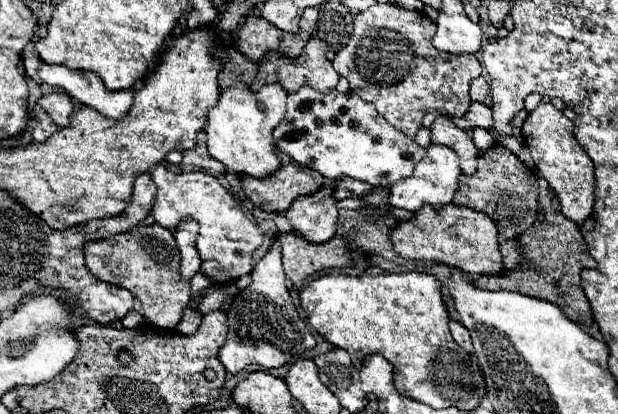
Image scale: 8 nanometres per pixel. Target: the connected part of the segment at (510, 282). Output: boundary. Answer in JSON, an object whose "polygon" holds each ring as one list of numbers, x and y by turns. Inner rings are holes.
{"polygon":[[539,176,539,212,541,212,541,216,537,216,533,226,517,238,519,244,525,248,519,268,509,270,503,276,479,276,475,280,475,286,485,288,485,290,503,288,503,290,511,290,511,292,521,292,525,296,549,300,549,302,557,304,565,312,565,316,571,318,573,322,591,326,593,312,591,312,589,300,583,294,579,274,585,266,595,266,595,262,585,252,585,244,583,244,581,232,579,232,579,226,575,222,569,222,561,212,553,210,553,206,551,206,553,198,555,198,553,190,547,186,545,178]]}

